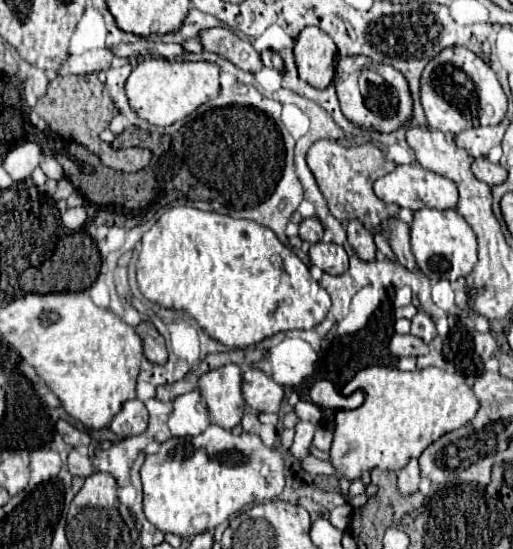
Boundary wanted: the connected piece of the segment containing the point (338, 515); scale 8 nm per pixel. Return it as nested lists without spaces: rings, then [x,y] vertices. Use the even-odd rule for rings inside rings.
[[[345,503],[345,505],[339,505],[339,507],[335,507],[333,511],[331,511],[331,515],[329,515],[329,521],[337,527],[337,529],[341,529],[341,531],[345,531],[347,529],[347,525],[351,523],[351,507],[349,507],[349,503]]]

